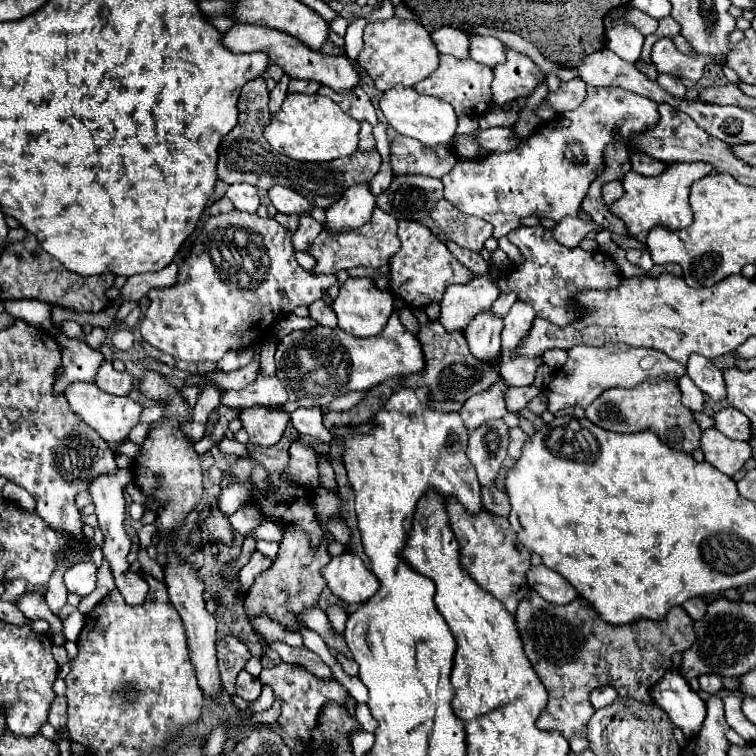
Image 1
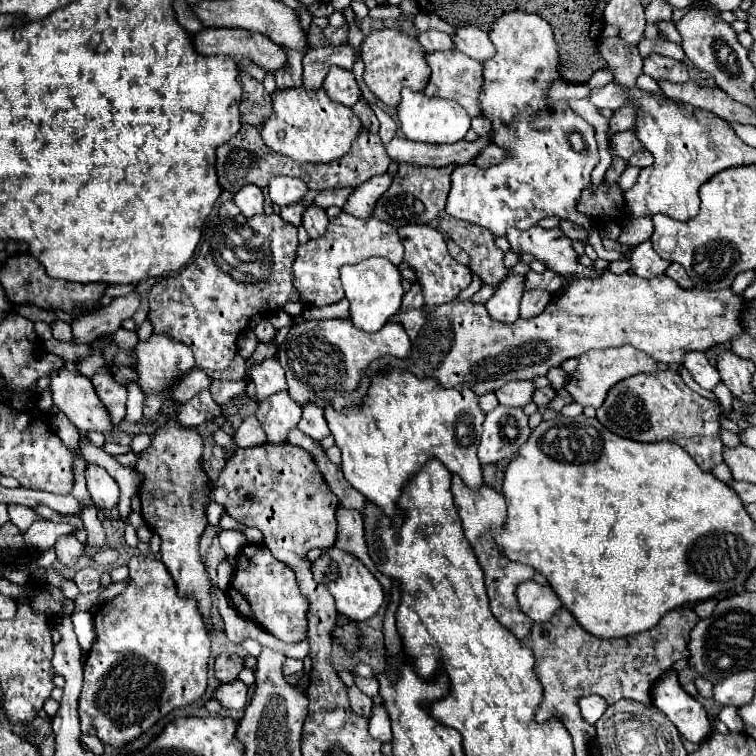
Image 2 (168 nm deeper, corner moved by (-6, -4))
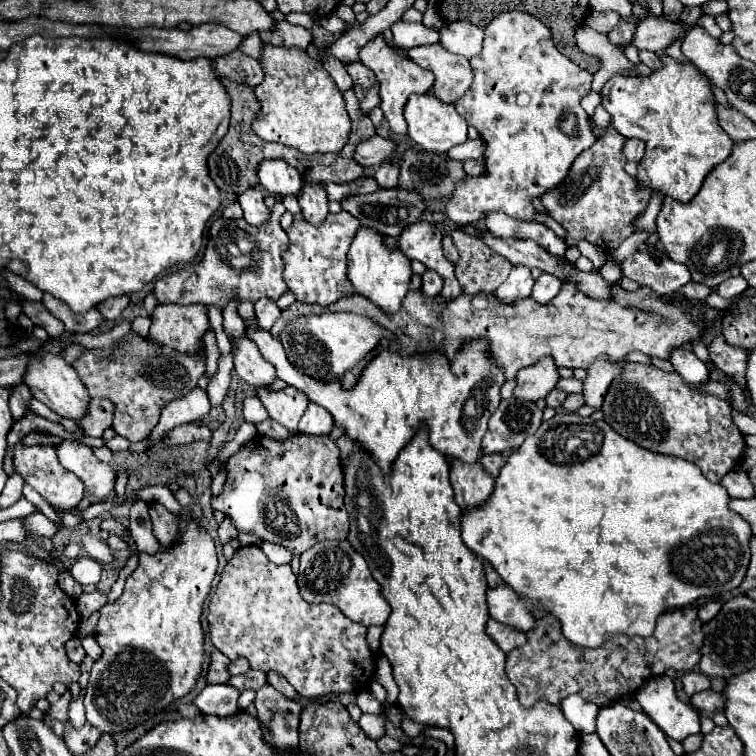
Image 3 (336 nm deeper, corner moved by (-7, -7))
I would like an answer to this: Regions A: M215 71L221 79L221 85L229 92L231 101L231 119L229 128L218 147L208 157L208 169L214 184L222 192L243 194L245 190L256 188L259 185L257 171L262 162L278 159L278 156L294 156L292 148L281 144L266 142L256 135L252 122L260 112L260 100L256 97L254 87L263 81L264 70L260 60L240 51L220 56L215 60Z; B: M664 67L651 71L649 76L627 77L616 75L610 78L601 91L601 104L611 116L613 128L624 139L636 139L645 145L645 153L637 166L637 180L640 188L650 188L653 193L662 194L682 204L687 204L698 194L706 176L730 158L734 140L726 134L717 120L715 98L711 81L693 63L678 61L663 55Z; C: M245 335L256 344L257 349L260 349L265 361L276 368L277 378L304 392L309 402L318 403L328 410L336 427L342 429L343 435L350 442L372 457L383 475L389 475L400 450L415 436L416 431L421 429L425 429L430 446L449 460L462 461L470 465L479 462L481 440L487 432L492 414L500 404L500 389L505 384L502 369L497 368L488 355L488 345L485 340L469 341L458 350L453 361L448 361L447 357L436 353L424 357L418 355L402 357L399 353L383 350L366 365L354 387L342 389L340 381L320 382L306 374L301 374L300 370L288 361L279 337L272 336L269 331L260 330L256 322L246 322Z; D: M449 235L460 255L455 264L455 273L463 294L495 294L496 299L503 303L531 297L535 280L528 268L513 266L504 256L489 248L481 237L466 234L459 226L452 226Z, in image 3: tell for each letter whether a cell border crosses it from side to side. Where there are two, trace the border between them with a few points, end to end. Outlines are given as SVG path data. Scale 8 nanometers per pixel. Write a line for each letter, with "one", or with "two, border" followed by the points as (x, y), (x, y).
A: two, border (221, 79), (226, 76), (253, 87)
B: one
C: one
D: two, border (513, 266), (503, 280), (493, 293)

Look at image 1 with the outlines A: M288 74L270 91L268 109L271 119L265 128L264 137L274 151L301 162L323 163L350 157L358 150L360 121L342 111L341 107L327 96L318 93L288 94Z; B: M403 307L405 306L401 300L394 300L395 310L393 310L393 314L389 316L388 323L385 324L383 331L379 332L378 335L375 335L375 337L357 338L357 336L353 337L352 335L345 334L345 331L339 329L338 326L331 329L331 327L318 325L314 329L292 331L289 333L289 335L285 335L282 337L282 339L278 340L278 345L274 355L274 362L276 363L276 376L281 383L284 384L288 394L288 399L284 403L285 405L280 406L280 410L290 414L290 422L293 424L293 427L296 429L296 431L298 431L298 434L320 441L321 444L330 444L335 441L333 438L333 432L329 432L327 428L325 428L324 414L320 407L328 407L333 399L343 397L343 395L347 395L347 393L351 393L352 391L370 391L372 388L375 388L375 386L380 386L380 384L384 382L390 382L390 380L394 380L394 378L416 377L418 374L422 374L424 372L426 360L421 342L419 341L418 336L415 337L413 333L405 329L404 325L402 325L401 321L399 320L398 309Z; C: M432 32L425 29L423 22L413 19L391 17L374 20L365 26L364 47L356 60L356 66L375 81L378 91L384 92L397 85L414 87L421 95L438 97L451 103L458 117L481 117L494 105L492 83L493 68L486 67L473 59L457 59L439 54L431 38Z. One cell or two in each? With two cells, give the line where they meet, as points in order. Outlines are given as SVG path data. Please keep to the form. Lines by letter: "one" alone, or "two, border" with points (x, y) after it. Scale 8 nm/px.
A: two, border (288, 94), (282, 100), (280, 109), (271, 114)
B: two, border (319, 407), (299, 407), (290, 414)
C: two, border (440, 54), (438, 65), (414, 87)

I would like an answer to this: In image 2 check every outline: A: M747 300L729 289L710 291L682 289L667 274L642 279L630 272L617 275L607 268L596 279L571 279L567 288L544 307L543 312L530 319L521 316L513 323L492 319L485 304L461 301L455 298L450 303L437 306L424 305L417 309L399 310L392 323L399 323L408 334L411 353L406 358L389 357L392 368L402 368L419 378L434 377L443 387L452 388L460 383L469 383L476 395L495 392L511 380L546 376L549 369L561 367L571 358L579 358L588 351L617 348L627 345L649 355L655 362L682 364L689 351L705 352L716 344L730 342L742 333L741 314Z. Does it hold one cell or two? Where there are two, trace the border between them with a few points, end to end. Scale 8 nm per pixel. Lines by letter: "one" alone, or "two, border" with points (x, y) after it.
A: one

